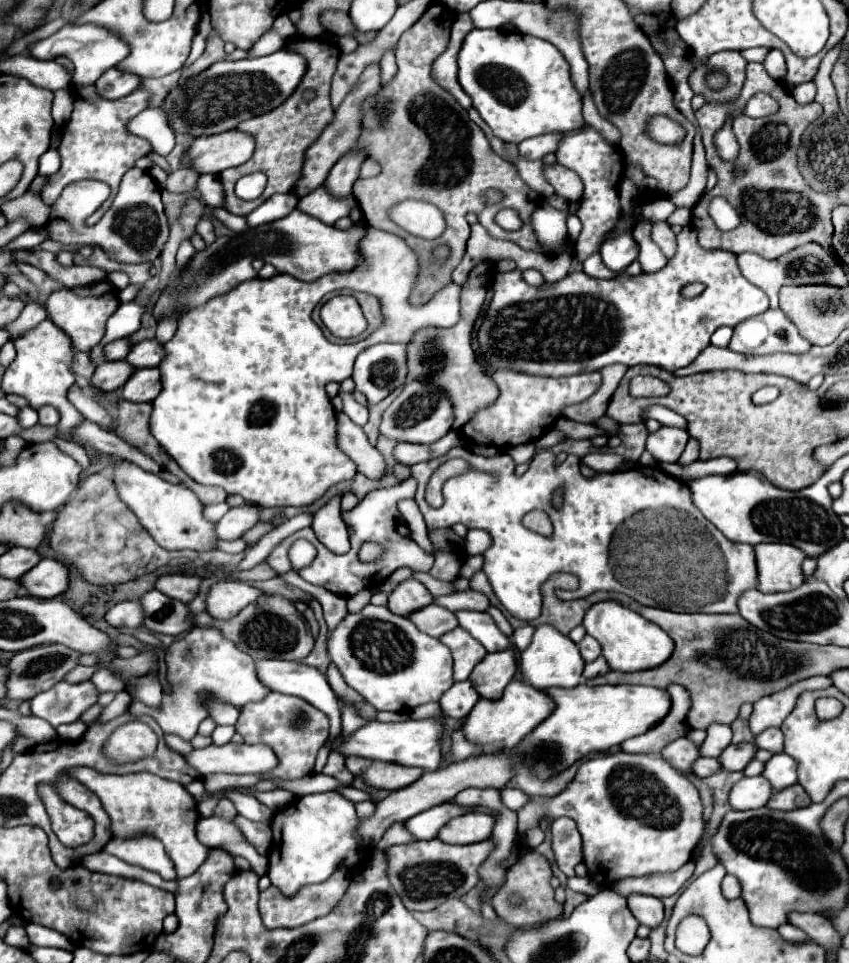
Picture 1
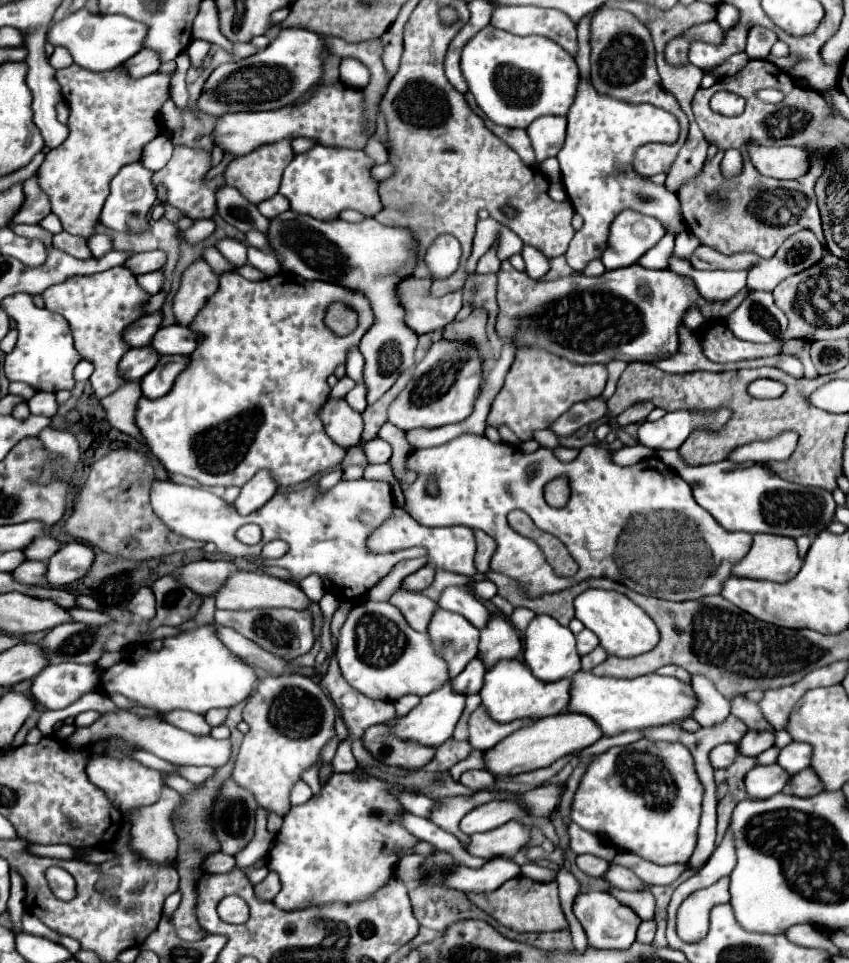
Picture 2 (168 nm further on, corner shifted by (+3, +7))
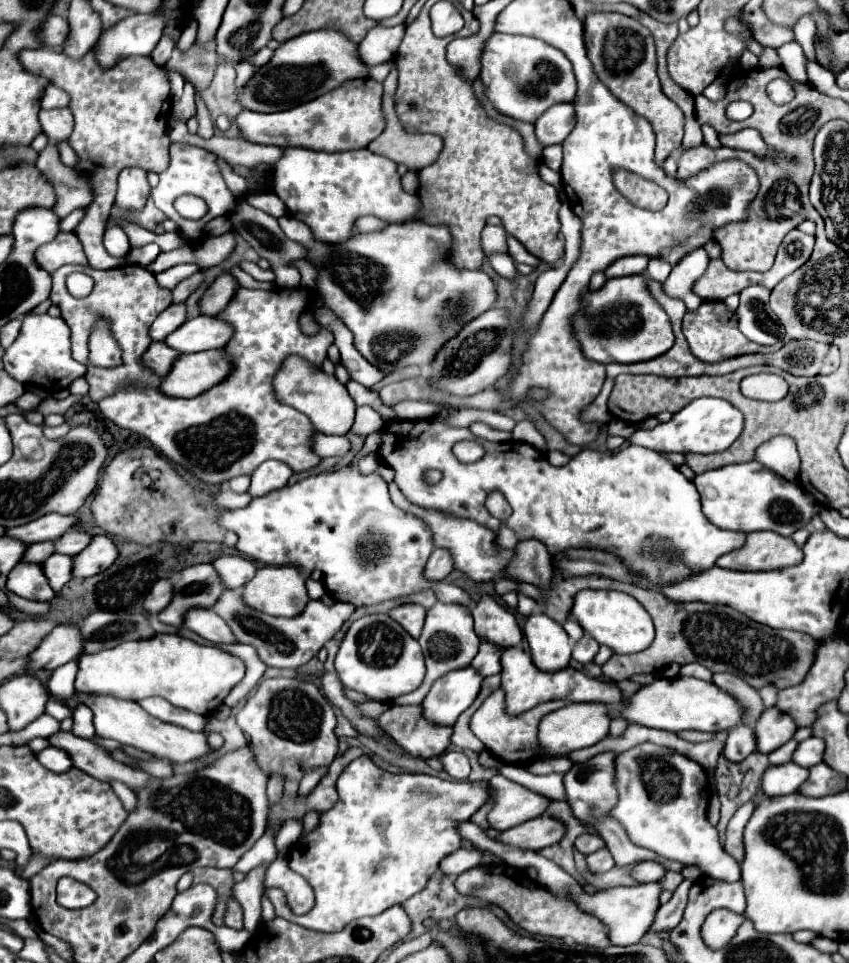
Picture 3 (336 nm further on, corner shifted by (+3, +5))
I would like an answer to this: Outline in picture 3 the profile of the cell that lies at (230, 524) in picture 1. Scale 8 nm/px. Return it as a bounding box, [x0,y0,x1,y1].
[248,460,292,498]

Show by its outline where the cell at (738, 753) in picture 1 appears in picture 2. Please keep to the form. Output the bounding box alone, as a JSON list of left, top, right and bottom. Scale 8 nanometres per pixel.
[738,730,774,756]

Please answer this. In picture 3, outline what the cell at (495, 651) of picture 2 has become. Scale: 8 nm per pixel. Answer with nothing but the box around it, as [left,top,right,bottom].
[472,596,522,650]

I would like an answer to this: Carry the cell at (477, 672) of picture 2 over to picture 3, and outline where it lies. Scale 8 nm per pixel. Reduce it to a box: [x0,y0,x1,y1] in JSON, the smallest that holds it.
[470,642,502,678]

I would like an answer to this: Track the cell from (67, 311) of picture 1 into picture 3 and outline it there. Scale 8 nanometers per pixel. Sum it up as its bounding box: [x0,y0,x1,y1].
[50,264,186,402]

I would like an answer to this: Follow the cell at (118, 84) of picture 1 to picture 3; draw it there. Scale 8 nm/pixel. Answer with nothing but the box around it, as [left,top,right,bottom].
[152,36,174,66]

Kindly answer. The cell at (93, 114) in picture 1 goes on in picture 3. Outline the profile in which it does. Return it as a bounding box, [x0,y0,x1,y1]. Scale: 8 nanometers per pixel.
[18,48,172,268]

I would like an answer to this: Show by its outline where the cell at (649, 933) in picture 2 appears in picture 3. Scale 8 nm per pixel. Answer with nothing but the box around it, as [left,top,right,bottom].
[648,880,692,934]

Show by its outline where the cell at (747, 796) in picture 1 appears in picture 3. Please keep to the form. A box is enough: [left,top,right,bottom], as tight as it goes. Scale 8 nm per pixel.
[760,762,808,796]

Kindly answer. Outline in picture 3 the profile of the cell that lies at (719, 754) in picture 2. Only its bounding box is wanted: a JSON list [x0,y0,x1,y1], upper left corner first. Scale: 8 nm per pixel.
[724,724,756,762]

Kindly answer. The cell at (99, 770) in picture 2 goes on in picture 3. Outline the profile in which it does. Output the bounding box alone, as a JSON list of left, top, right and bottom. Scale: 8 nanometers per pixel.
[48,732,152,792]

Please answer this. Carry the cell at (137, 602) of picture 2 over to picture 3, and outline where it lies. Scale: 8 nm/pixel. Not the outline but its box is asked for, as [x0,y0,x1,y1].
[144,580,172,614]

